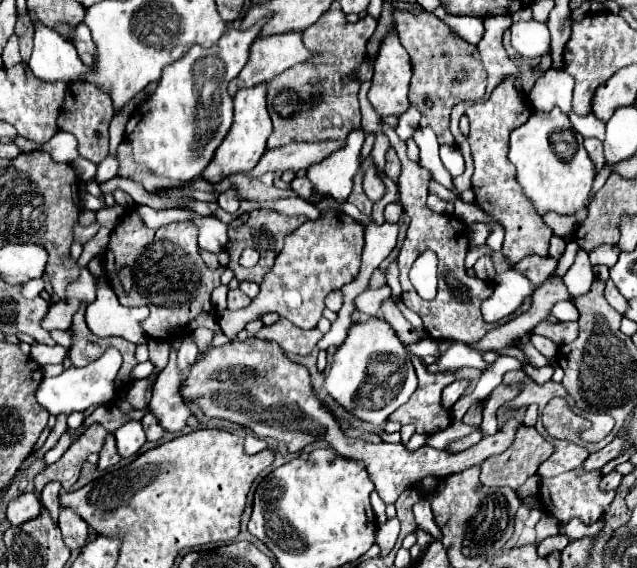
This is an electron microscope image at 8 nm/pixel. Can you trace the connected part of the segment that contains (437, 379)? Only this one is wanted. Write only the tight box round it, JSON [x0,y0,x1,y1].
[389,356,455,436]

